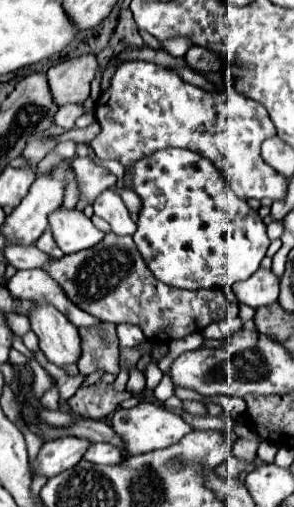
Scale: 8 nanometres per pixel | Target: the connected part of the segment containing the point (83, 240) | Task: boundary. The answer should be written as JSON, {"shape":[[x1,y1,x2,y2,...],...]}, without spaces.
{"shape":[[59,206,59,210,51,212,49,226,63,254,73,254,73,252,91,248,97,242,101,242,105,236,105,232,95,228,93,222,77,208,69,210,65,206]]}

